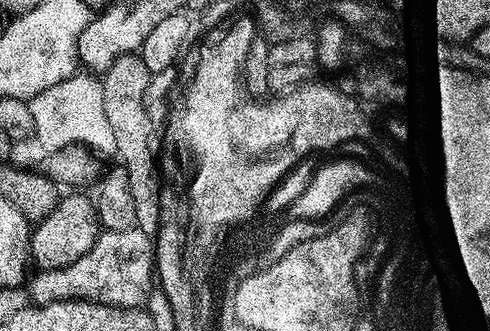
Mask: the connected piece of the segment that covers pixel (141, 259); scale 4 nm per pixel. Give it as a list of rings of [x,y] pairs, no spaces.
[[[127,228],[126,230],[122,231],[101,231],[93,244],[93,248],[86,251],[86,254],[83,254],[82,258],[78,258],[76,262],[72,262],[65,268],[37,271],[37,276],[33,278],[32,285],[30,285],[31,280],[27,285],[27,295],[30,297],[31,303],[36,306],[41,304],[53,304],[54,302],[62,302],[63,300],[91,300],[93,304],[113,304],[116,307],[121,308],[143,307],[146,304],[145,301],[150,294],[152,284],[154,288],[154,250],[151,245],[146,246],[146,242],[148,242],[148,236],[137,228]]]

